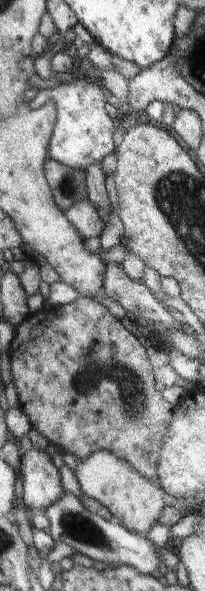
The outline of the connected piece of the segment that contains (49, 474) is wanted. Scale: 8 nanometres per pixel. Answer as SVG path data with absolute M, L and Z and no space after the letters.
M33 447L21 453L23 496L21 502L28 512L44 513L64 495L60 472L45 451Z

